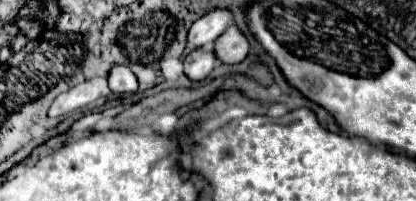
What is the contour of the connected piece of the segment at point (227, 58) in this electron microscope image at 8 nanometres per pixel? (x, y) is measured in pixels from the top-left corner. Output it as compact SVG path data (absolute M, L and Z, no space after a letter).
M230 25L214 45L214 53L222 63L240 63L248 51L248 37L240 31L238 25Z

